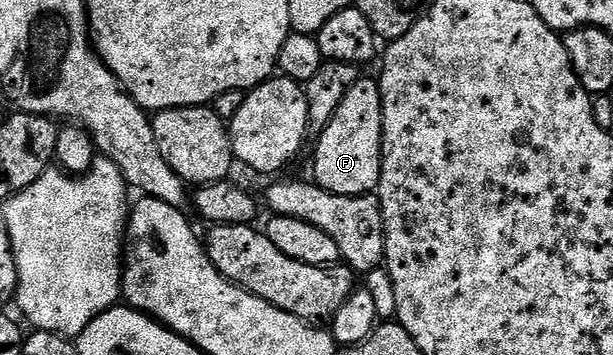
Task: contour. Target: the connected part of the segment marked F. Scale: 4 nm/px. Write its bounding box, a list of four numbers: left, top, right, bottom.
[313,78,381,196]

